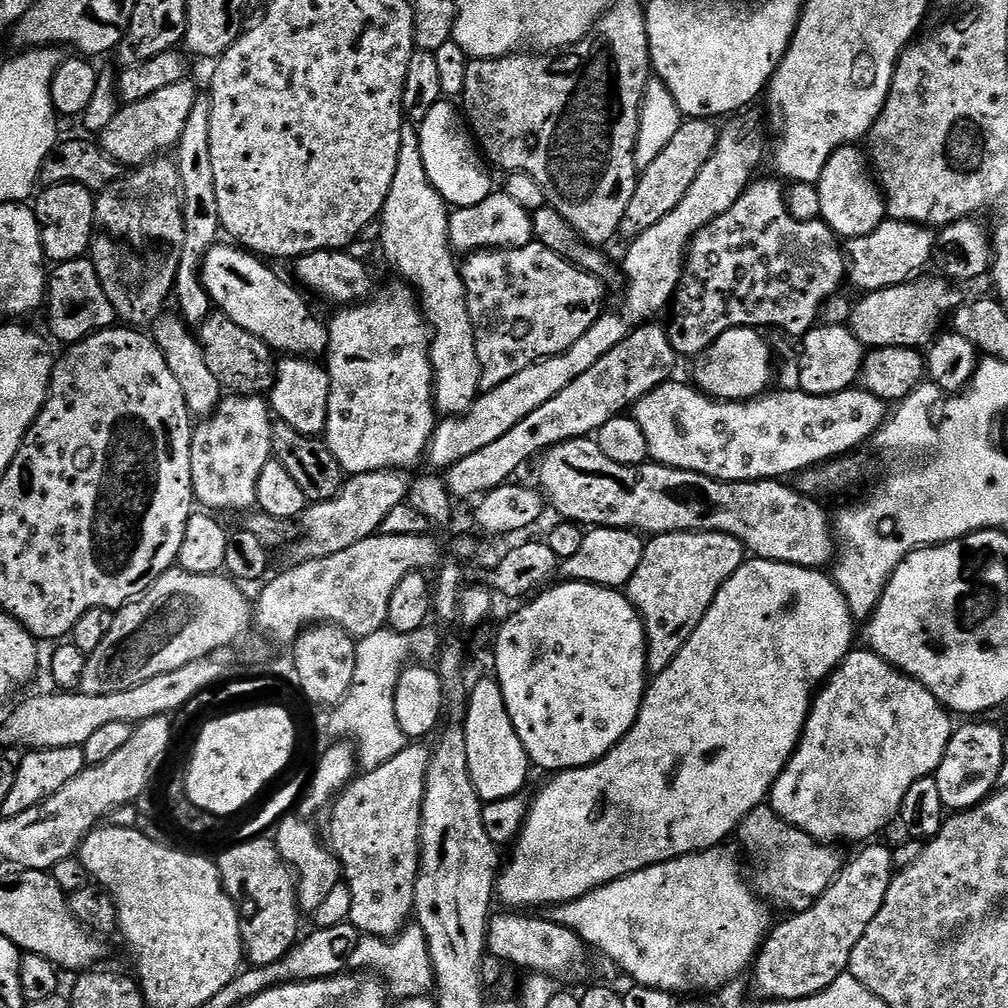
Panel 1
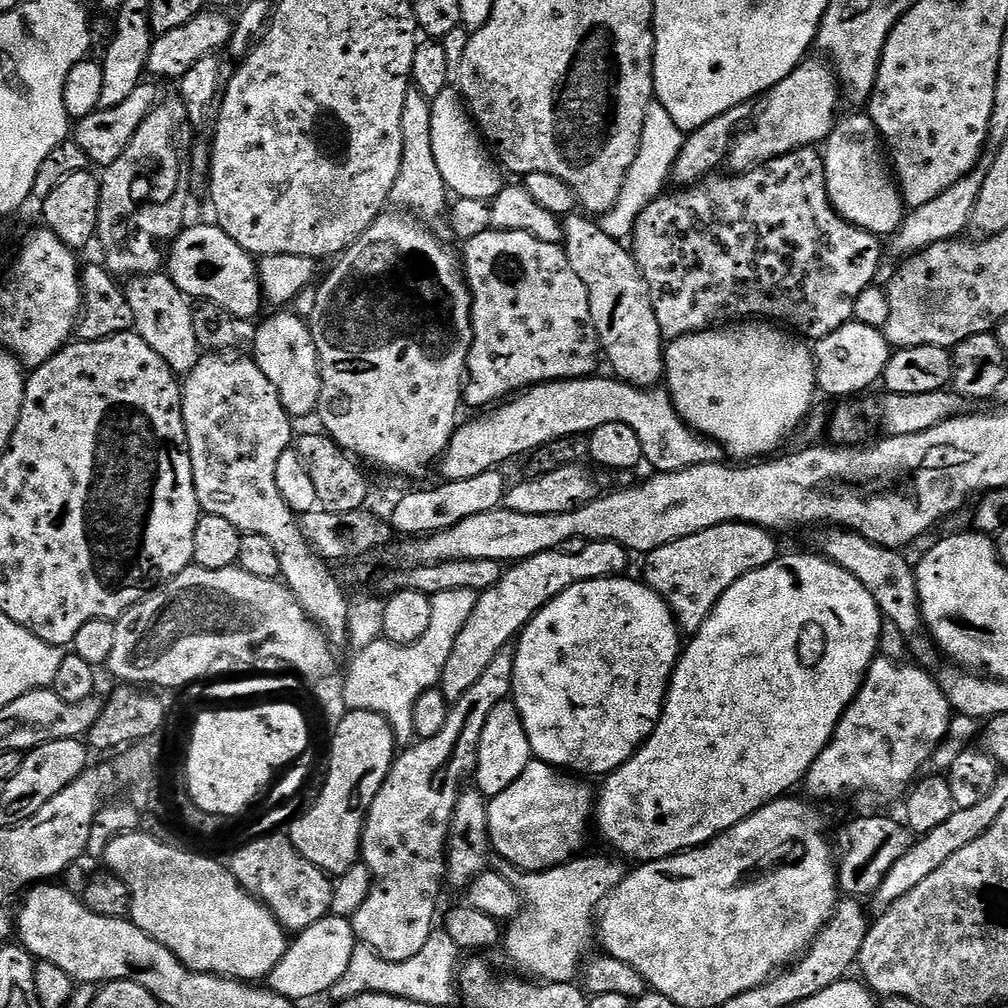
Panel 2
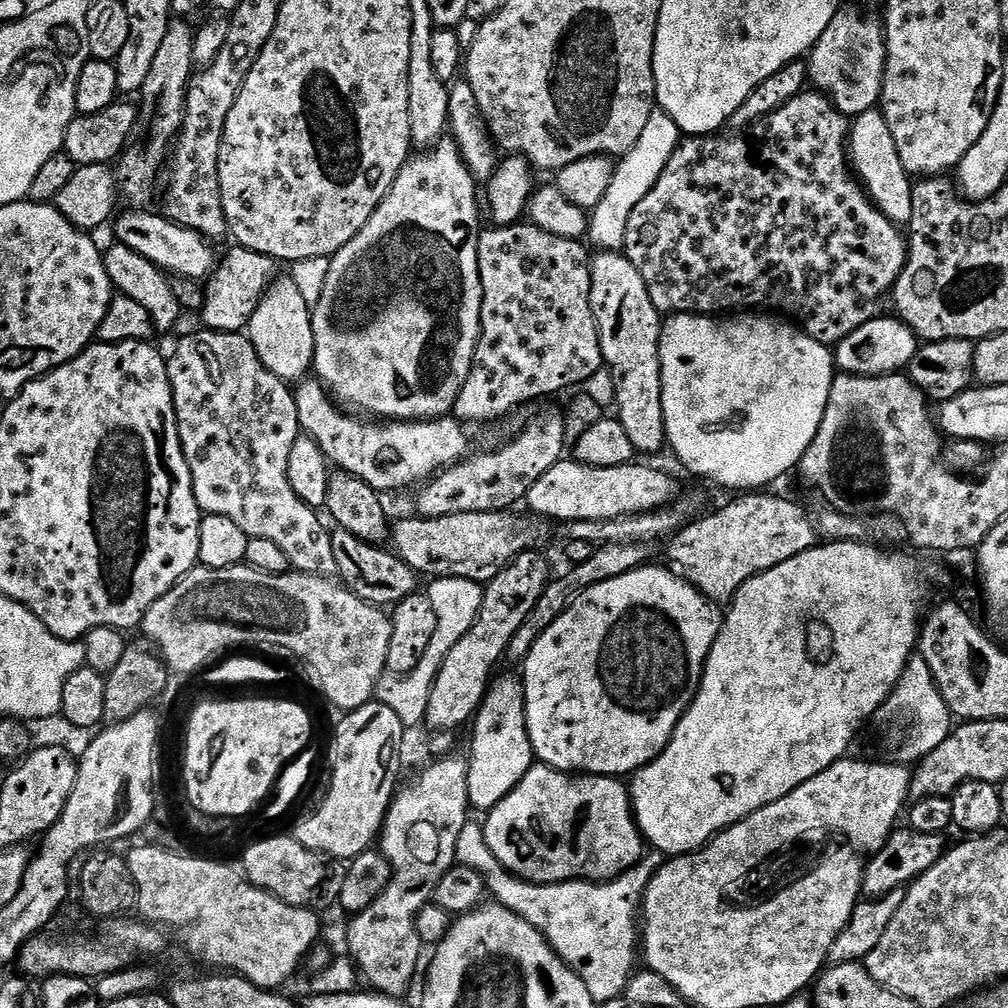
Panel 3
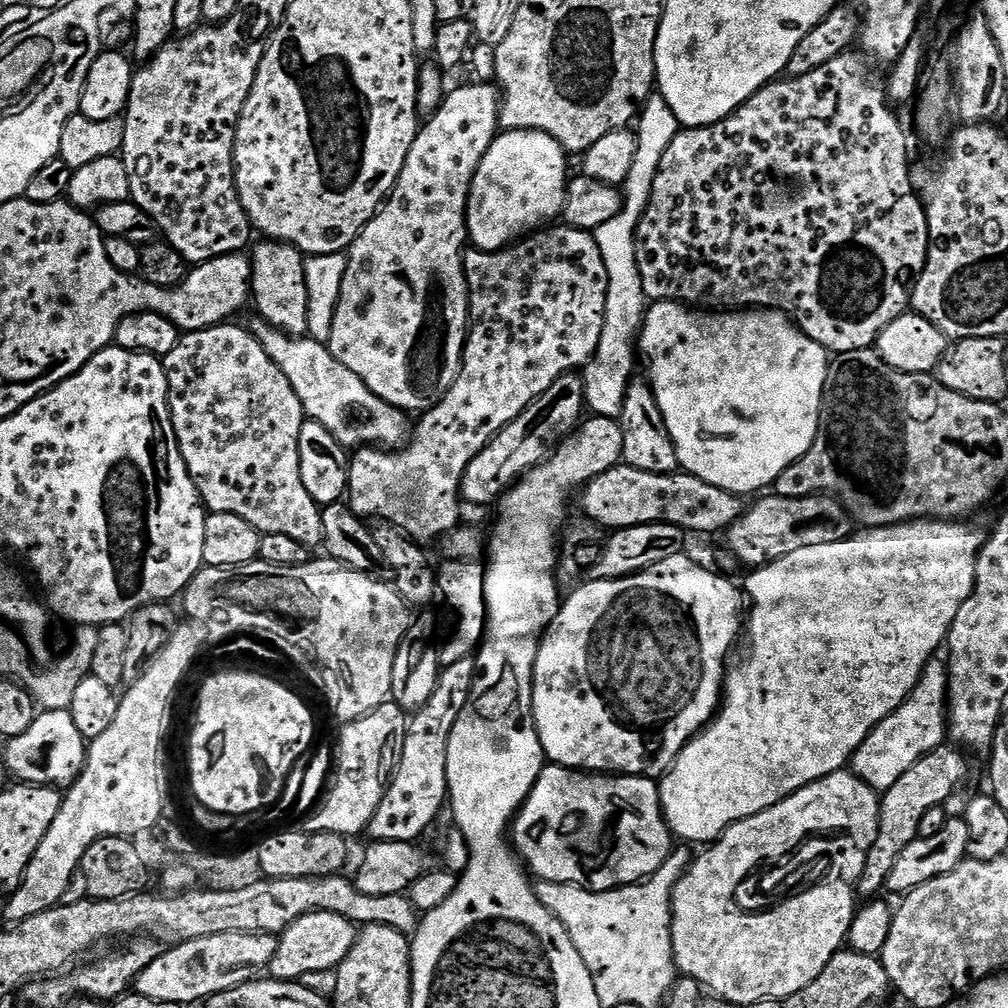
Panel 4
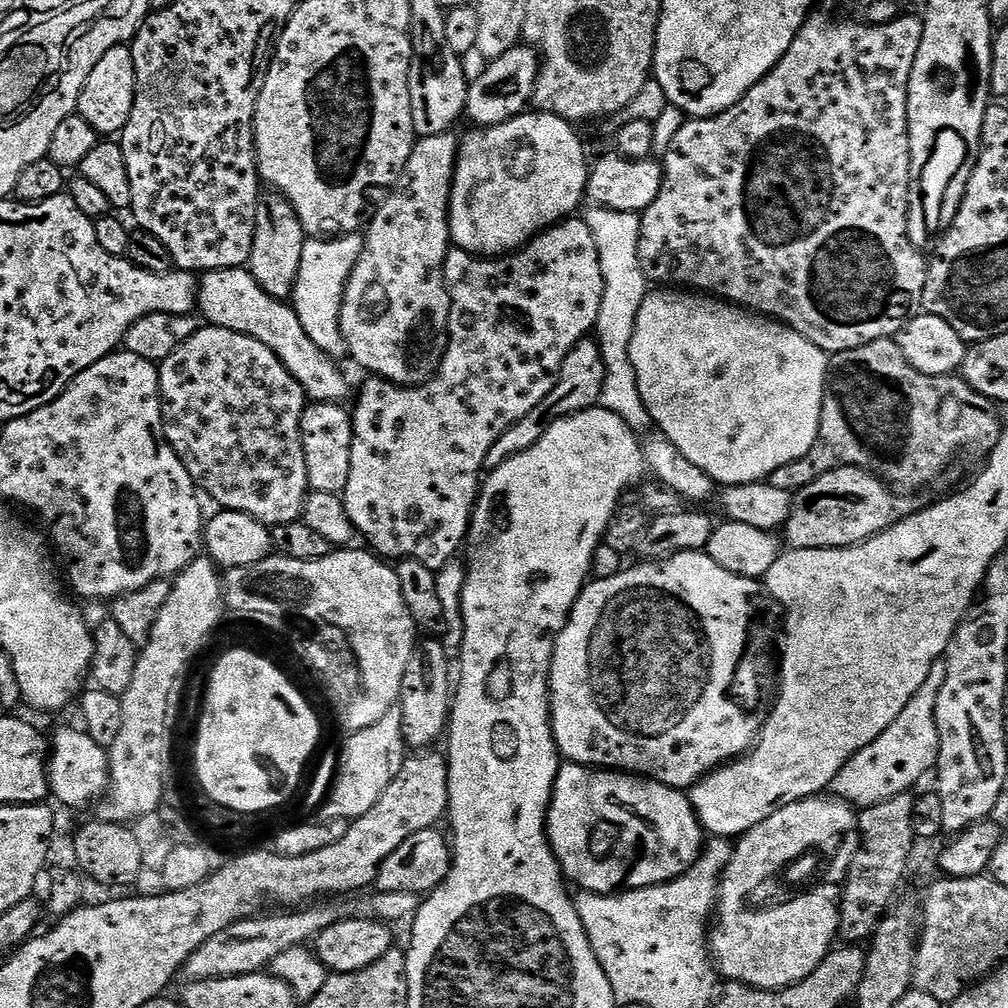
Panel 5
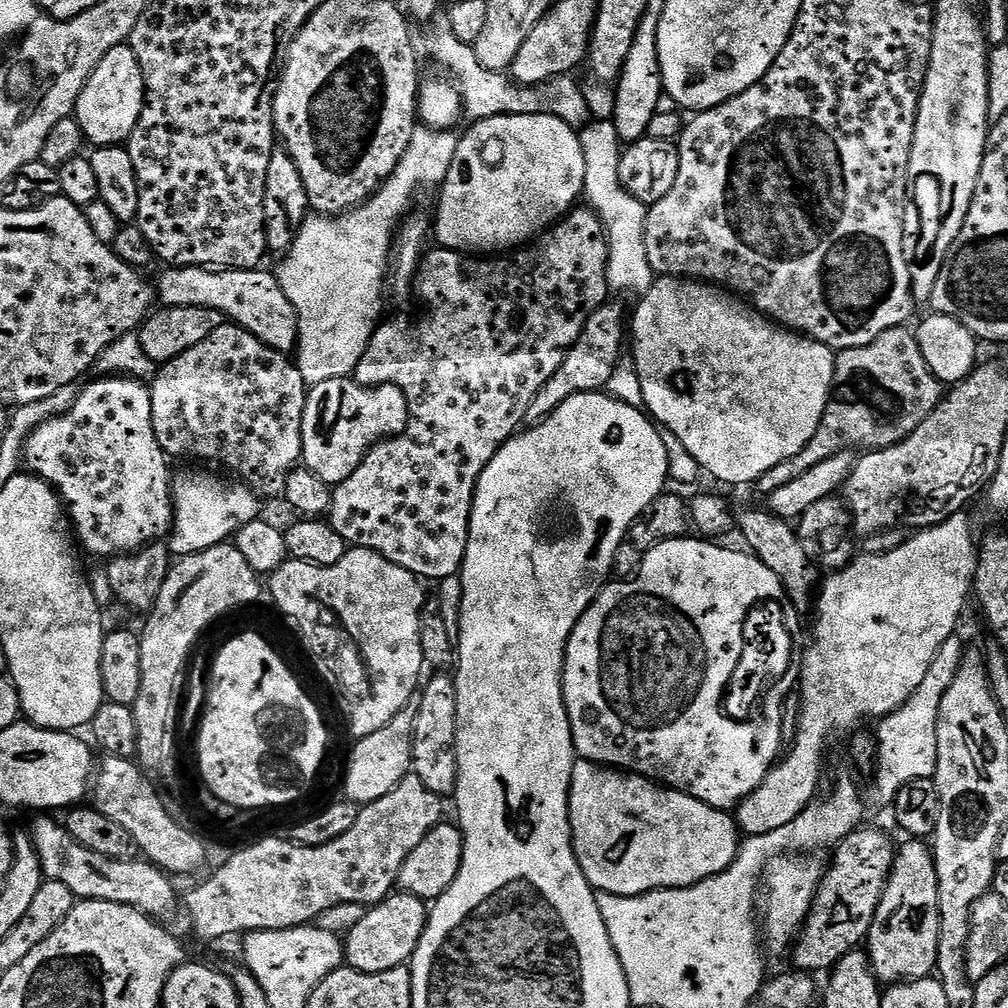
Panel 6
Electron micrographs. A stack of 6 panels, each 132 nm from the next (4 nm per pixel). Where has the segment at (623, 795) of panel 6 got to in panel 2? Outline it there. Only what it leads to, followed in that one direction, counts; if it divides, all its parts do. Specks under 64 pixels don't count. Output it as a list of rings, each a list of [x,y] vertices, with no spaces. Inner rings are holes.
[[[535,758],[528,761],[526,770],[502,794],[491,797],[488,806],[488,838],[491,847],[504,860],[509,860],[513,869],[521,872],[542,872],[558,864],[567,864],[585,850],[584,839],[588,836],[588,824],[594,820],[594,788],[583,784],[583,779],[572,774],[561,774],[550,764]]]

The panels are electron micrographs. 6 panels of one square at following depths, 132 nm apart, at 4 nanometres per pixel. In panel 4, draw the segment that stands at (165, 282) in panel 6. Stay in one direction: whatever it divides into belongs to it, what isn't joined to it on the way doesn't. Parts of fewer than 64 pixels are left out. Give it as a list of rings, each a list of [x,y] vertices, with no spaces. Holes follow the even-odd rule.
[[[253,320],[253,324],[250,324],[252,335],[266,350],[266,354],[270,354],[274,366],[286,374],[290,386],[294,386],[294,394],[298,394],[298,402],[302,402],[305,417],[334,434],[345,450],[369,446],[396,450],[409,439],[409,413],[378,398],[378,394],[374,394],[370,386],[366,386],[366,382],[354,374],[354,370],[342,366],[342,362],[330,354],[327,343],[313,340],[307,335],[288,336],[265,320]]]

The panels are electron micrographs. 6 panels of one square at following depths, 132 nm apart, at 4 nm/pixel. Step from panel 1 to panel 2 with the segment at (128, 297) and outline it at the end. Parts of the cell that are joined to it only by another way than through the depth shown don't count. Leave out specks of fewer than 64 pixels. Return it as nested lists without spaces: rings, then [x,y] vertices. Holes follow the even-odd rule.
[[[172,94],[172,96],[167,96],[168,95],[165,95],[163,99],[157,103],[155,110],[142,122],[142,126],[138,126],[138,134],[134,134],[134,138],[130,138],[130,146],[126,146],[126,150],[122,150],[122,158],[118,158],[118,162],[107,165],[100,176],[100,209],[98,210],[96,235],[98,237],[98,244],[104,247],[103,263],[106,265],[108,271],[117,278],[150,276],[159,273],[166,264],[166,246],[171,245],[172,241],[175,240],[186,227],[184,215],[188,212],[188,195],[191,194],[192,183],[194,183],[194,177],[192,175],[192,150],[194,147],[192,132],[194,132],[194,126],[186,114],[186,106],[181,102],[179,95]]]

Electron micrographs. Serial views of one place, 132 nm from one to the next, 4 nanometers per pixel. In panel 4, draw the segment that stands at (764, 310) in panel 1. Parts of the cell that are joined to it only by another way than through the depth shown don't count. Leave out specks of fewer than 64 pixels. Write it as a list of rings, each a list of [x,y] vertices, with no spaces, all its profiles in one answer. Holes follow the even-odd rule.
[[[849,50],[840,56],[830,58],[826,66],[818,66],[818,70],[810,70],[810,74],[802,74],[791,78],[777,78],[772,83],[767,84],[765,88],[760,88],[755,94],[745,102],[743,106],[731,112],[725,120],[719,120],[717,124],[710,128],[684,128],[676,133],[674,142],[666,146],[666,154],[662,154],[662,162],[658,166],[658,174],[654,178],[652,193],[648,199],[646,210],[636,227],[636,261],[638,270],[642,274],[642,286],[644,295],[649,301],[657,300],[674,300],[683,302],[689,306],[703,306],[705,309],[712,310],[747,310],[750,308],[774,308],[777,312],[783,312],[785,316],[795,323],[796,327],[808,335],[814,342],[818,342],[829,353],[839,354],[842,352],[853,352],[859,348],[870,348],[880,337],[880,332],[894,318],[904,315],[910,308],[910,289],[917,276],[926,266],[928,257],[928,223],[924,213],[924,201],[917,196],[910,182],[910,159],[908,160],[908,136],[904,133],[904,128],[900,125],[900,120],[895,116],[893,105],[887,98],[885,81],[880,78],[879,74],[872,72],[873,65],[859,51]]]

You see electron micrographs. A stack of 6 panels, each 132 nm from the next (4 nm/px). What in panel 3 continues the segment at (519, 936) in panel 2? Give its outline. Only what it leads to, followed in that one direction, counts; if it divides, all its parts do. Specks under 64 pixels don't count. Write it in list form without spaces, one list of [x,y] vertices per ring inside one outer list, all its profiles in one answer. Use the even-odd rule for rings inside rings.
[[[469,818],[466,826],[462,826],[456,847],[456,863],[470,866],[470,870],[478,870],[478,874],[482,874],[486,881],[487,891],[495,903],[506,905],[511,912],[519,914],[524,921],[530,922],[547,938],[548,945],[555,950],[558,958],[562,958],[562,962],[566,962],[566,966],[570,966],[570,970],[574,970],[574,974],[578,974],[578,978],[582,978],[582,982],[586,983],[586,990],[590,992],[590,998],[597,1006],[621,999],[624,987],[628,985],[628,977],[637,967],[638,917],[642,912],[644,891],[650,884],[650,878],[654,878],[665,859],[663,852],[649,851],[633,868],[626,870],[615,880],[585,882],[578,879],[568,880],[566,883],[530,884],[527,880],[512,875],[506,866],[502,866],[502,862],[498,862],[498,858],[494,858],[494,850],[486,846],[484,826],[479,819],[476,821],[476,818]]]

